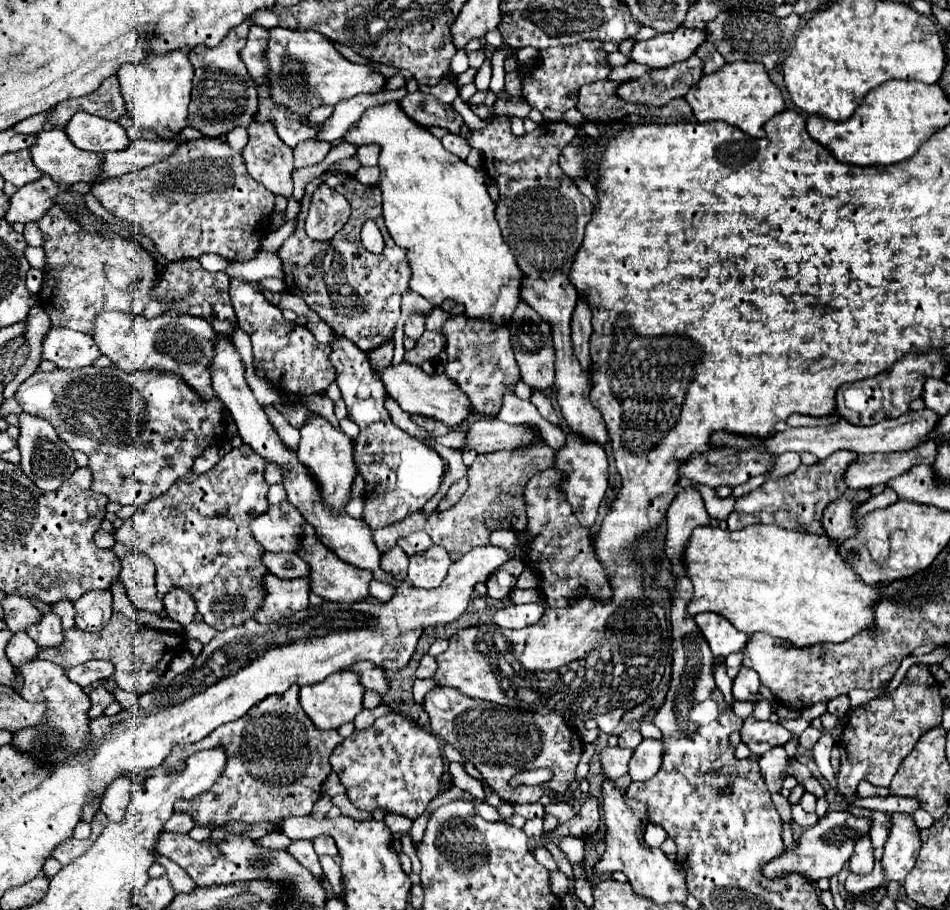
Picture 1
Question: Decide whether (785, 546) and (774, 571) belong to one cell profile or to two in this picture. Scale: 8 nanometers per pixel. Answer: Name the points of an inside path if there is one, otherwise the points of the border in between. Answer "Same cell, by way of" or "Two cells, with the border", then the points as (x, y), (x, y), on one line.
Same cell, by way of (770, 569)

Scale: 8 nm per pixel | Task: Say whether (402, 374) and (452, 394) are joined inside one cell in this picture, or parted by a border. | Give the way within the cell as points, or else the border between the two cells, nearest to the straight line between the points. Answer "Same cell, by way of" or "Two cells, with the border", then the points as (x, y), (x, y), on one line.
Same cell, by way of (414, 380), (446, 396)

